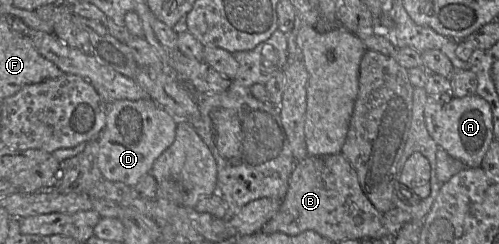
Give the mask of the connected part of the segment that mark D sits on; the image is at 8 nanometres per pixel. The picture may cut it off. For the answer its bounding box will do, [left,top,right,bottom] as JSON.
[97,98,179,187]

